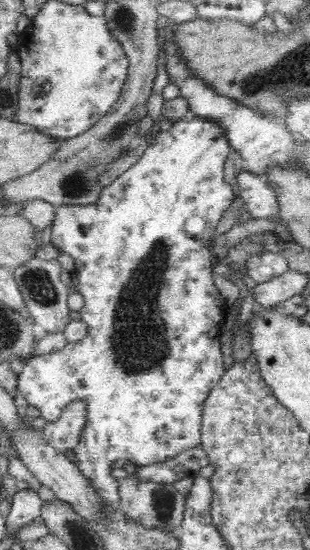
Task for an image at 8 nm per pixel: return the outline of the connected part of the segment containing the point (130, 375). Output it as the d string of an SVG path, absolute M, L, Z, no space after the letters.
M198 117L187 118L172 124L167 131L161 131L144 149L141 159L133 164L129 170L115 178L109 186L101 190L95 204L86 205L59 205L52 220L52 233L50 242L59 250L69 254L74 260L73 272L77 276L78 292L84 298L84 307L80 310L81 320L89 325L89 334L81 342L67 343L62 350L37 354L25 360L23 370L18 374L18 389L25 397L25 402L36 406L41 416L47 421L57 420L62 408L73 399L87 399L87 422L81 432L81 442L75 450L75 464L89 477L93 487L97 488L105 497L105 502L111 509L120 508L120 496L116 490L118 479L111 475L111 467L115 461L125 458L136 464L137 467L149 466L163 462L168 458L177 456L181 451L200 444L200 430L205 401L209 393L219 384L222 374L226 371L223 361L223 350L219 343L222 336L221 328L225 324L225 301L221 291L213 281L213 256L209 252L209 240L215 236L219 220L229 208L231 201L236 197L232 188L225 182L223 170L225 162L231 152L230 146L224 137L224 132L208 120Z

